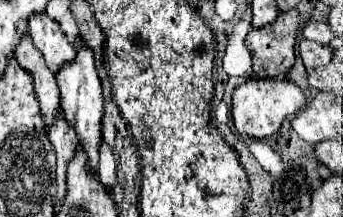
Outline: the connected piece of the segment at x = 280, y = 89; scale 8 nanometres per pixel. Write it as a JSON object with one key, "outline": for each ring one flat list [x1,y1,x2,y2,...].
{"outline":[[248,79,232,93,232,117,240,135,264,139,276,133,286,117,294,117,306,105,302,89,290,79]]}

